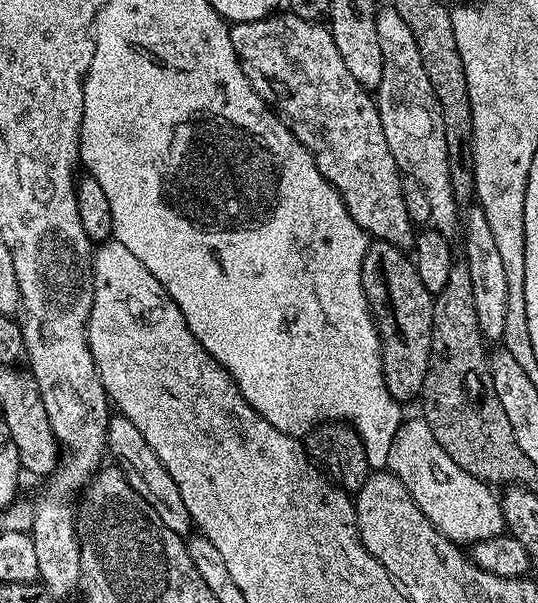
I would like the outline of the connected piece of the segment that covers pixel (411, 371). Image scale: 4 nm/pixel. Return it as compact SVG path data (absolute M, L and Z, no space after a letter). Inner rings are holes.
M373 240L370 243L361 267L361 285L364 286L365 296L369 300L377 333L381 336L381 361L383 362L383 378L387 382L387 390L396 400L416 401L421 395L421 387L427 378L429 359L431 358L434 293L428 292L424 288L423 281L419 278L419 270L407 255L406 249L397 248L386 240Z

